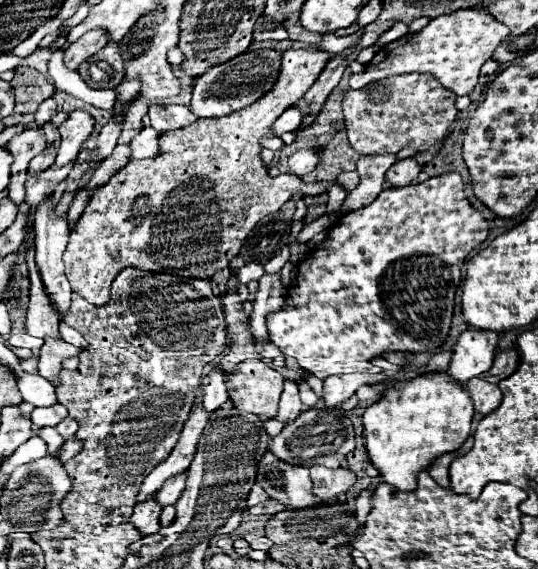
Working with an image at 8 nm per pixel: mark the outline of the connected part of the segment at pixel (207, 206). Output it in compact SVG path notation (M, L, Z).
M321 49L285 51L281 75L275 87L263 99L227 117L197 119L189 127L163 133L159 137L161 155L157 155L155 159L129 161L129 165L117 171L107 185L99 187L85 207L81 219L77 221L73 233L69 235L67 251L63 254L65 273L73 287L73 293L81 295L91 305L107 305L113 279L127 267L137 267L149 273L169 271L171 275L181 275L185 279L211 279L213 273L229 267L229 261L239 253L249 231L265 215L279 211L293 193L327 193L331 187L329 181L317 181L309 187L295 175L271 177L259 157L259 141L273 135L271 125L275 123L275 119L305 95L305 91L315 83L329 59L331 55Z

